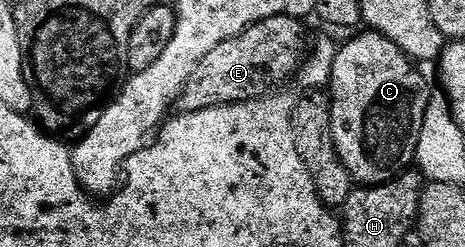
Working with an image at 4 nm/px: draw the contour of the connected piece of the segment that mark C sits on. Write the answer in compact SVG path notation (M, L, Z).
M378 33L359 35L352 43L338 48L331 83L335 87L333 118L335 144L341 161L349 169L356 184L381 187L396 182L410 167L416 166L421 145L421 129L425 125L427 106L431 104L432 88L427 88L420 68L390 39Z

